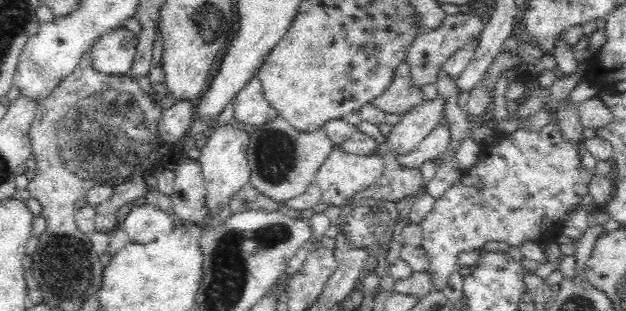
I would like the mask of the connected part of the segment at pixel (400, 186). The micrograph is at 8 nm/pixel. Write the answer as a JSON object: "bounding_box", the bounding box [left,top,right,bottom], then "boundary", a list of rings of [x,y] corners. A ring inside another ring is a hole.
{"bounding_box":[353,121,425,204],"boundary":[[[363,121],[356,129],[374,137],[379,142],[381,154],[385,159],[385,171],[369,189],[356,193],[353,196],[353,202],[365,199],[371,202],[385,200],[397,204],[401,199],[412,198],[412,195],[422,192],[425,184],[421,170],[398,166],[396,154],[387,147],[387,138],[382,135],[377,125]]]}

